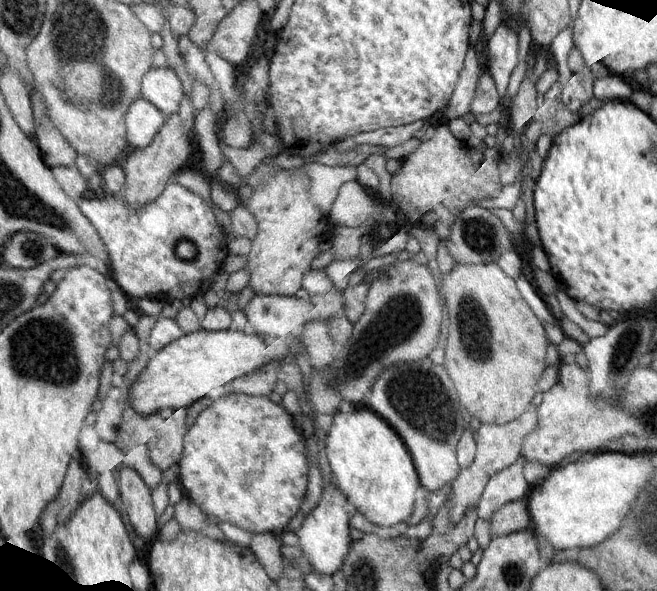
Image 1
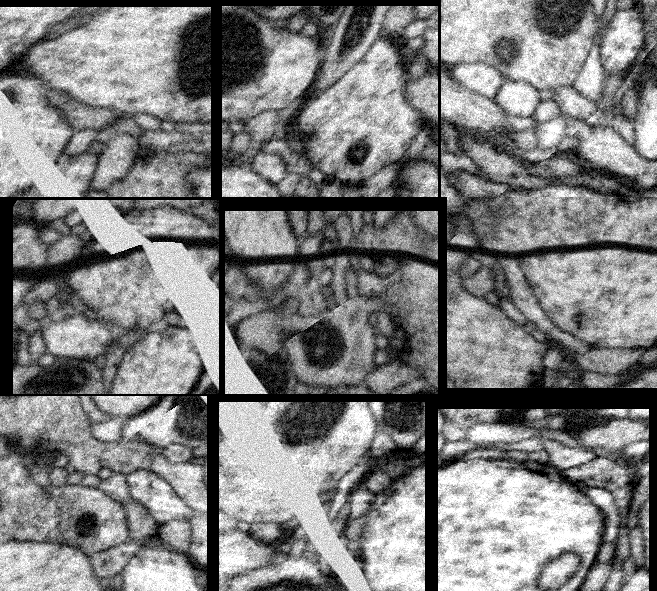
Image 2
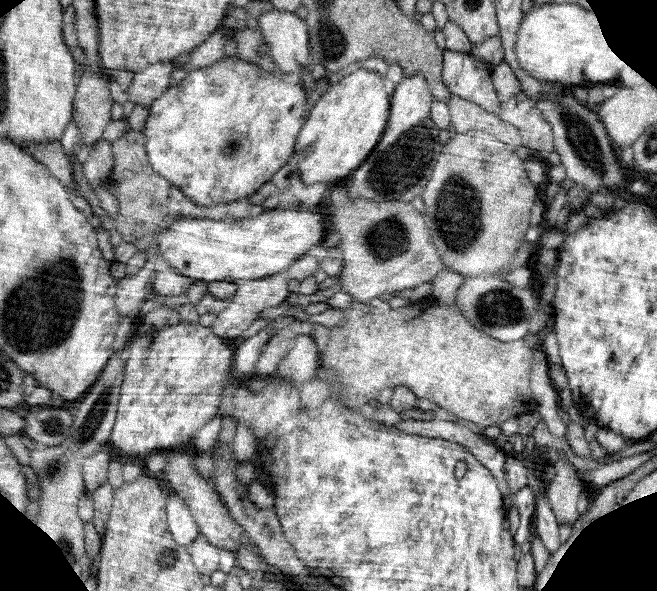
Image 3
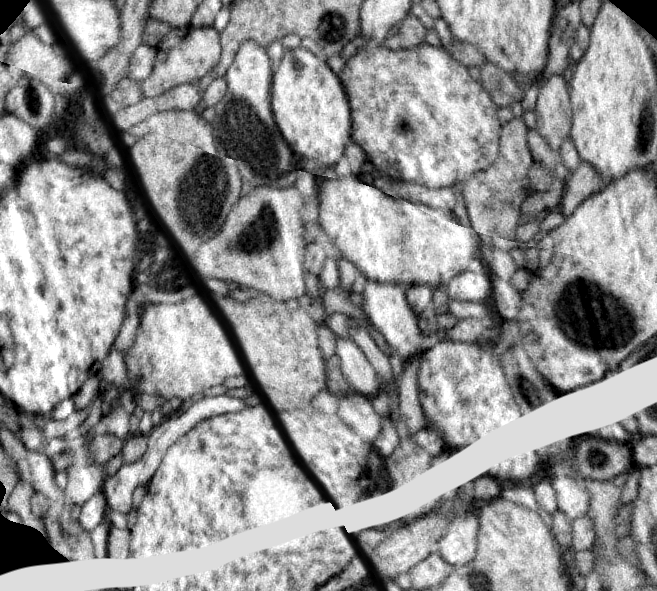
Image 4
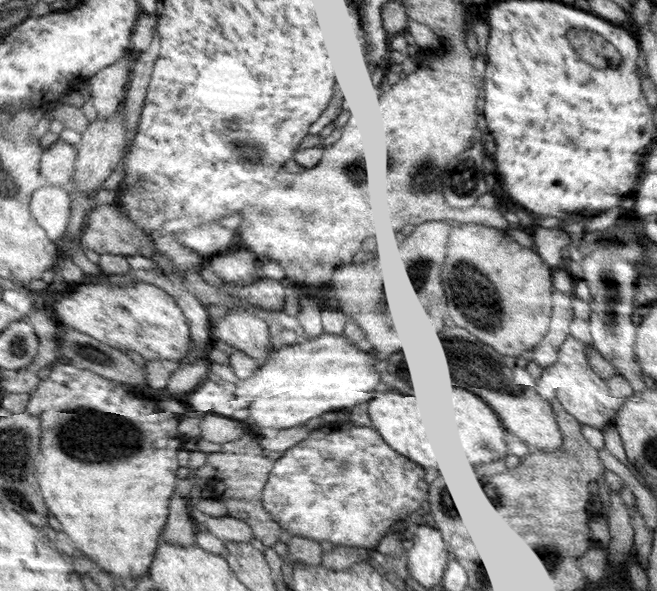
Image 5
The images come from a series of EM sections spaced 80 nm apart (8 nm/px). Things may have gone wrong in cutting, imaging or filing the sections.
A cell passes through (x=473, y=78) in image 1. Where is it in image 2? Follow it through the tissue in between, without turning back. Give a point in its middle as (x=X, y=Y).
(x=608, y=362)

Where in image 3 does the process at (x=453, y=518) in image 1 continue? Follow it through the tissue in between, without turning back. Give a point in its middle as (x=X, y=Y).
(x=464, y=115)

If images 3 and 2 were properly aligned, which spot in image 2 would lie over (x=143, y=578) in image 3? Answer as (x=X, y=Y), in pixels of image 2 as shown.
(x=515, y=15)

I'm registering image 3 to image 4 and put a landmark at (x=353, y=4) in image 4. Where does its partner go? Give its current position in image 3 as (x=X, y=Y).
(x=315, y=24)

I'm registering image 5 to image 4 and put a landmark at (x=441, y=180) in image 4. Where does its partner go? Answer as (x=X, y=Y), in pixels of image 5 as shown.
(x=288, y=453)

